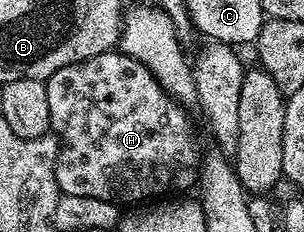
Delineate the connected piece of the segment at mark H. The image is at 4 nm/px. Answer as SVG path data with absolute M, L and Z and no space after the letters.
M115 49L105 51L88 61L80 61L76 65L68 65L64 69L56 69L52 77L46 80L48 89L48 109L50 128L53 134L59 138L58 160L54 166L56 173L56 185L63 195L72 197L97 197L100 201L117 203L119 205L142 205L147 201L157 200L159 197L170 197L175 193L186 193L191 186L197 184L200 174L200 154L198 147L194 144L194 127L190 124L190 119L186 116L187 108L178 100L173 99L169 93L156 81L156 77L140 61L122 54L121 50Z

